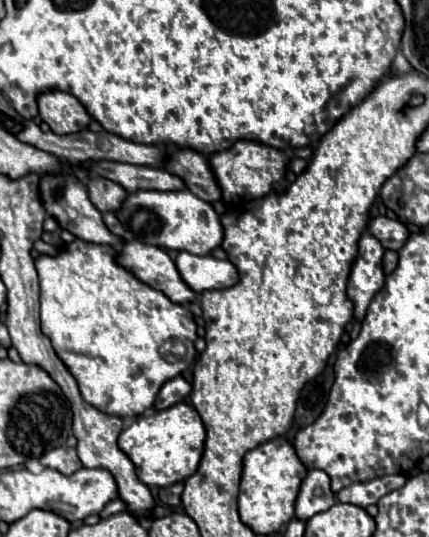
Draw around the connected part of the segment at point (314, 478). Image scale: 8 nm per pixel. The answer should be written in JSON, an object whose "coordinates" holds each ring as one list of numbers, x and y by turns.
{"coordinates":[[311,469,299,487,299,495,295,501,295,517,307,521,315,513,327,511,335,503,335,495,329,487,327,473,319,469]]}

